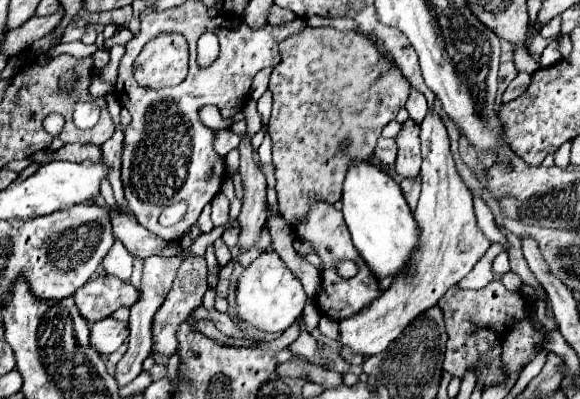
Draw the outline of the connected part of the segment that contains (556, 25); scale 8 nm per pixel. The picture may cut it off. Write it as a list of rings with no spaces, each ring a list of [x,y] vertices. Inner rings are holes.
[[[559,16],[553,18],[545,28],[541,28],[543,38],[555,38],[555,36],[559,36],[559,32],[561,32],[561,18]]]

